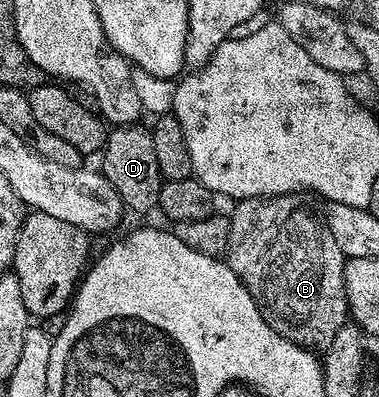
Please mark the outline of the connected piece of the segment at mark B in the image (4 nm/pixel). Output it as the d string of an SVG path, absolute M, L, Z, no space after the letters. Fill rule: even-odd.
M280 193L278 197L245 197L229 213L231 230L225 260L239 276L249 295L257 303L265 323L285 339L308 351L326 351L334 336L348 324L347 292L343 267L345 258L333 231L329 231L324 214L310 209L297 193Z

